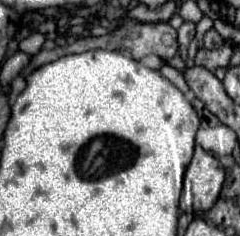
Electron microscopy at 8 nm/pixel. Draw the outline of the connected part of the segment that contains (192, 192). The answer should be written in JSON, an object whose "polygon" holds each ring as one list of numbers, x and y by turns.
{"polygon":[[196,145,192,163,186,169,180,197,180,210,185,213,208,211,222,189,224,169,220,161]]}

